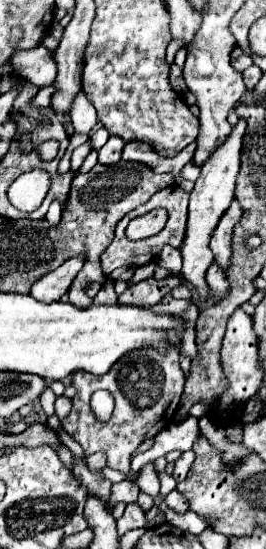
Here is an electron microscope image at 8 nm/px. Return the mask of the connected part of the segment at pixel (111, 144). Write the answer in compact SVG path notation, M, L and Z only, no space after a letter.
M109 137L109 141L99 149L99 163L103 165L115 165L117 161L121 161L121 151L123 151L125 141L121 141L121 137Z

